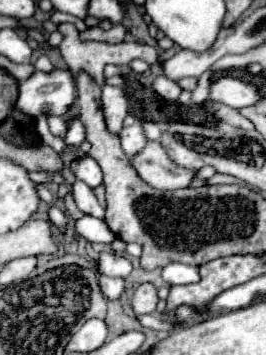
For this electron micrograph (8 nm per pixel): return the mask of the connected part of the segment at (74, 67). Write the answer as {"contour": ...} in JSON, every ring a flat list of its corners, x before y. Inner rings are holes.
{"contour":[[61,23,59,29,57,29,61,35,63,35,63,41,59,45,59,51,67,63,67,67,73,71,73,75,77,75,81,69,87,71,99,85,103,85,103,69,107,63,113,63,113,65,127,65,129,61,133,59,143,59,147,61,149,65,161,65,161,59,159,59,159,53,155,47,151,45,145,45,145,43,137,43,137,41,123,41,123,43,117,43,117,45,109,45,109,43,97,43,97,41,81,41,79,39,79,31,75,29,73,23]]}

